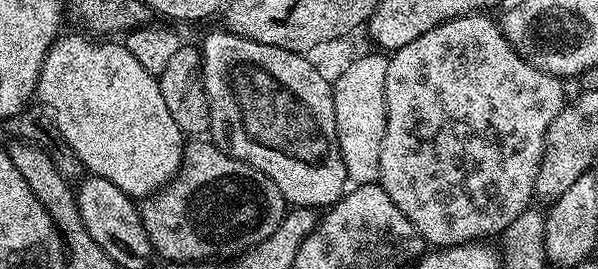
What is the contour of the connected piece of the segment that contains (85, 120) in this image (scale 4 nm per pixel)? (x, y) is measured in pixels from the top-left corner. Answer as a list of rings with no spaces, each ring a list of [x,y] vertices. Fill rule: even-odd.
[[[61,35],[50,46],[36,83],[39,103],[50,106],[62,138],[91,175],[101,176],[133,198],[147,198],[167,184],[184,160],[186,133],[174,122],[162,98],[159,79],[151,76],[123,43],[95,44],[84,36]]]

